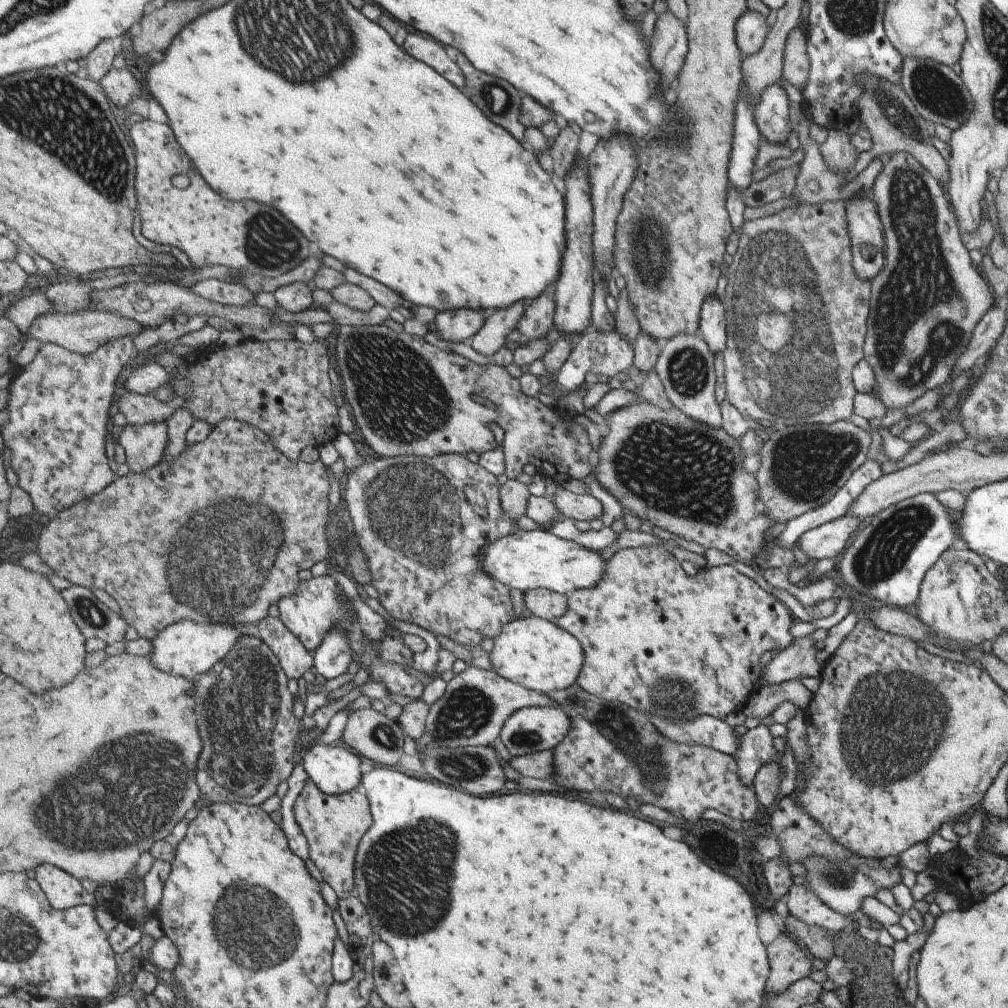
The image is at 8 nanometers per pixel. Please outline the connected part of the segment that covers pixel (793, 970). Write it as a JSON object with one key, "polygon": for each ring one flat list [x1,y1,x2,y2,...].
{"polygon":[[779,933,766,946,766,955,769,974,765,983,765,993,782,993,796,980,807,977,811,970,813,956,801,941,784,933]]}

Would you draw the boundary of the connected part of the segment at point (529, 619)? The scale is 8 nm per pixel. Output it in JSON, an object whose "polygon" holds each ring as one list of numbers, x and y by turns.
{"polygon":[[527,613,507,624,493,640,490,653,495,672,531,690,545,693,563,691,577,684,584,664,584,644,557,623]]}

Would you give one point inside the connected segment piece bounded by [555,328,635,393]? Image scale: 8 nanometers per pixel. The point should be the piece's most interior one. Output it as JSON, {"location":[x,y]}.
{"location":[603,353]}

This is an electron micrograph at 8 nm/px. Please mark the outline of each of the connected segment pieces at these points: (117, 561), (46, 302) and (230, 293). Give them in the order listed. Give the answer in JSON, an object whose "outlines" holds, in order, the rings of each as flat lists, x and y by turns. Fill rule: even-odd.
{"outlines":[[[225,419,222,420,215,428,213,432,203,441,194,445,189,445,186,449,172,461,162,461,157,466,150,468,149,470,143,472,133,472,130,471,122,477,116,477,116,479,107,487,103,492,97,493,87,499,83,499,78,503,75,503,73,506,64,508,56,517,52,517,49,520,49,524,46,525,38,539,37,555,47,564,57,576,65,578,73,585,83,585,84,587,89,588,99,588,103,589,107,594,109,594,114,600,119,604,121,614,123,618,128,622,130,626,136,630,139,636,144,639,155,640,160,632,163,632,167,627,171,627,172,624,179,622,180,620,193,619,201,624,225,624,229,623,232,625,249,625,254,626,261,622,265,617,267,617,267,612,271,608,271,604,279,602,282,598,291,596,296,590,297,587,301,584,301,572,305,572,305,569,312,569,317,563,321,561,330,561,330,542,329,542,329,533,328,533,328,524,330,523,331,517,333,514,330,512,331,506,329,504,329,490,331,490,331,476,327,472,327,465,323,464,321,460,317,459,312,463,302,462,301,460,291,460,284,452,281,452,281,449,276,445,276,442,264,431,254,427,253,425,247,424,241,419],[241,560,247,560,251,566,265,566,271,570,271,574,267,574,267,580,265,584,251,584,251,576,241,576],[251,586,263,586,259,590,259,600,251,606]],[[39,293,18,300,5,311,3,316,11,319,21,329,21,333,28,337,28,330,33,321,41,315,49,315,51,310,52,302,48,294]],[[215,278,205,279,196,283,191,287,193,292,196,292,203,300,209,299,214,302,214,306,221,303,222,305,242,305,245,303,254,302,256,294,250,291,243,283,225,282]]]}

